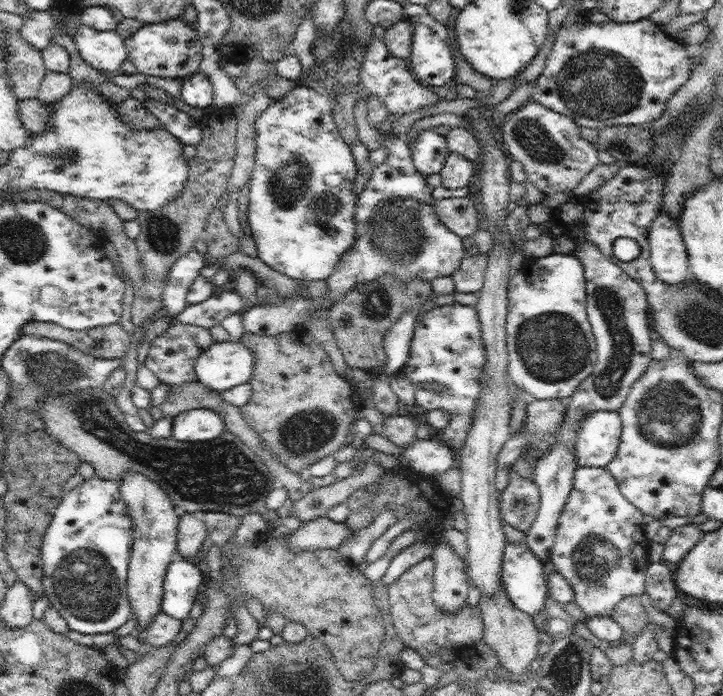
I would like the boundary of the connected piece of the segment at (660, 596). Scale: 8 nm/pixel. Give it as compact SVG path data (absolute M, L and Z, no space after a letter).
M651 562L646 570L645 592L658 613L667 612L668 605L680 596L672 570L662 562Z

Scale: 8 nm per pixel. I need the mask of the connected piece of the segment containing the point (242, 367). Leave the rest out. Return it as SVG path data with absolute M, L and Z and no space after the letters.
M240 340L214 341L196 358L194 372L197 380L210 389L224 392L249 382L254 370L254 353Z

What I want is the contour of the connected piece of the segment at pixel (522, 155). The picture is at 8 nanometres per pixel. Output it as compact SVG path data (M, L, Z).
M534 101L502 122L499 139L510 159L519 160L524 165L528 180L545 198L560 191L572 193L584 176L600 164L596 144L582 138L578 123Z

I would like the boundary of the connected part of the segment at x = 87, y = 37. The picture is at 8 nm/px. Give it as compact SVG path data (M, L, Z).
M78 24L74 37L81 58L100 72L121 71L122 64L127 60L125 41L116 30L98 31L86 24Z

